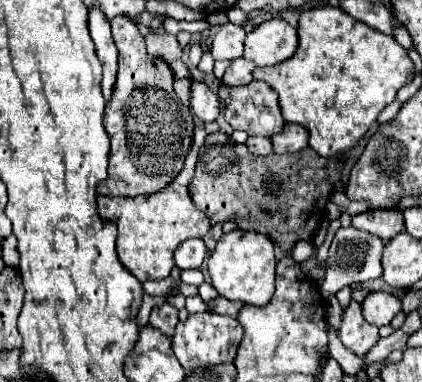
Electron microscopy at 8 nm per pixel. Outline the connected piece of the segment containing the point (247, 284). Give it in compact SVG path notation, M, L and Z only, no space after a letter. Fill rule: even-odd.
M240 228L224 234L208 260L212 286L218 290L218 294L252 306L264 306L270 302L274 294L274 268L276 258L272 240L260 232L244 232Z

